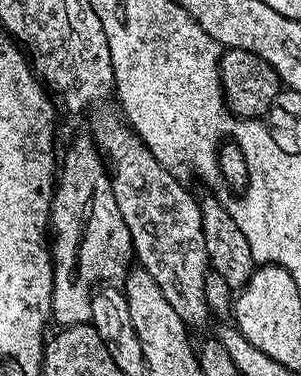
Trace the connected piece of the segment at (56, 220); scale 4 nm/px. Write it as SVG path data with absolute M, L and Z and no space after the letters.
M87 139L76 140L68 148L68 153L65 154L64 160L62 156L62 167L58 172L58 179L56 183L56 189L53 192L52 204L51 204L51 218L49 220L50 227L50 251L52 254L52 315L53 321L57 320L57 325L67 326L70 324L86 324L92 319L90 314L90 302L92 301L92 293L94 291L94 284L99 282L107 281L109 278L122 278L127 275L129 268L131 267L130 262L133 263L134 253L132 250L132 239L130 238L130 230L126 226L126 222L122 218L122 212L118 209L117 198L112 193L112 178L108 171L108 165L105 157L101 155L99 151Z

